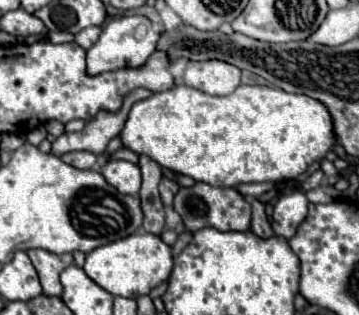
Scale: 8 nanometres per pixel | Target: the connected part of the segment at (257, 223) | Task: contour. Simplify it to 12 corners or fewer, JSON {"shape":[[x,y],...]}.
{"shape":[[251,200],[251,230],[271,238],[273,230],[265,214],[265,204]]}

